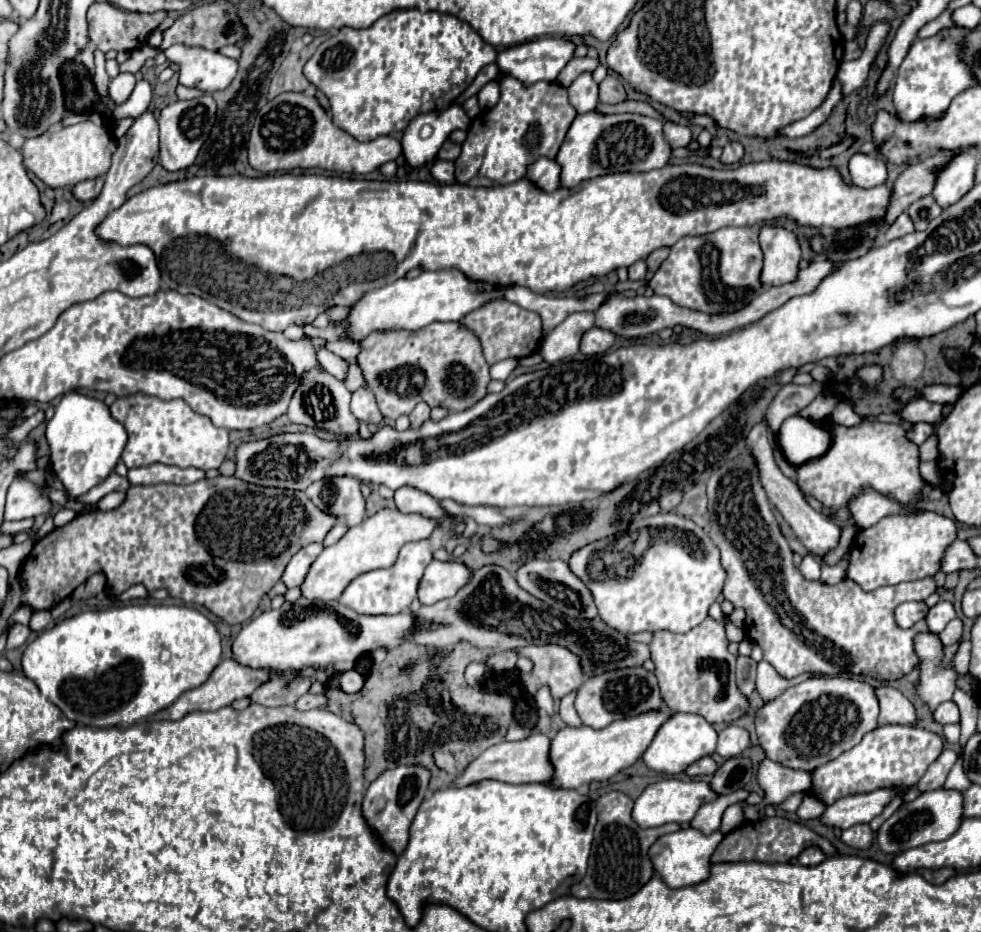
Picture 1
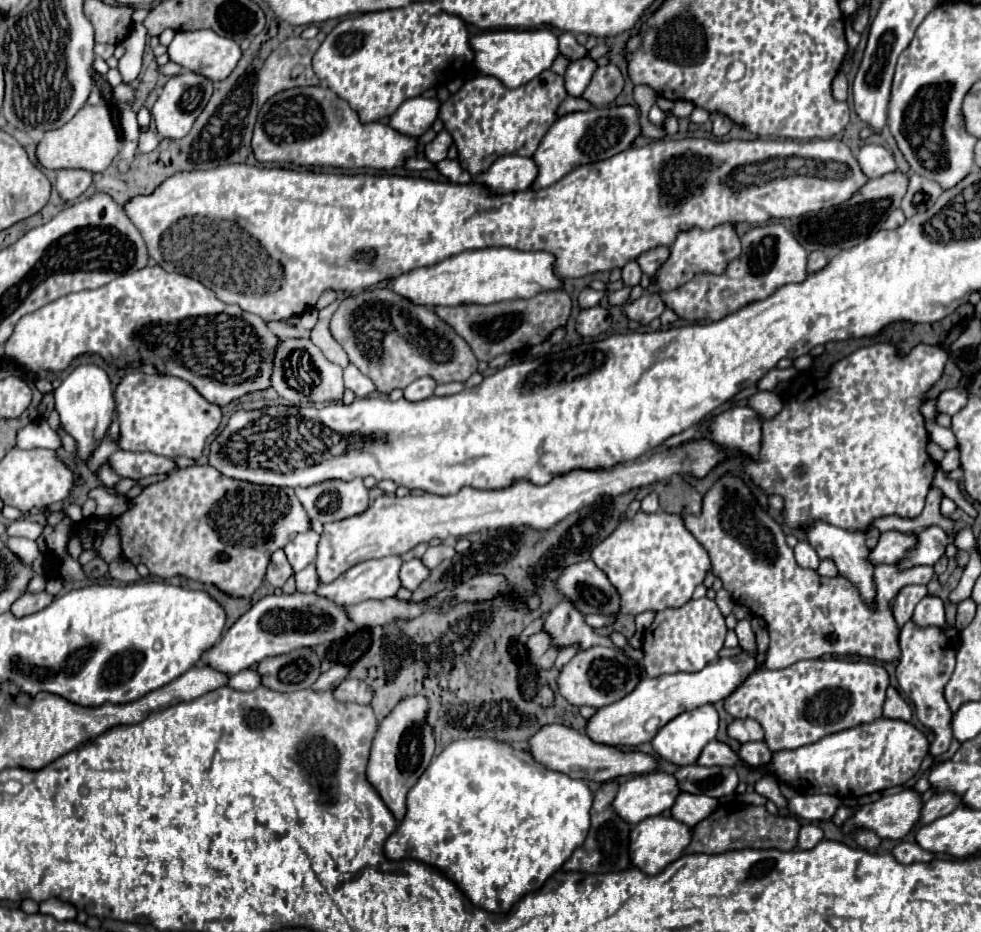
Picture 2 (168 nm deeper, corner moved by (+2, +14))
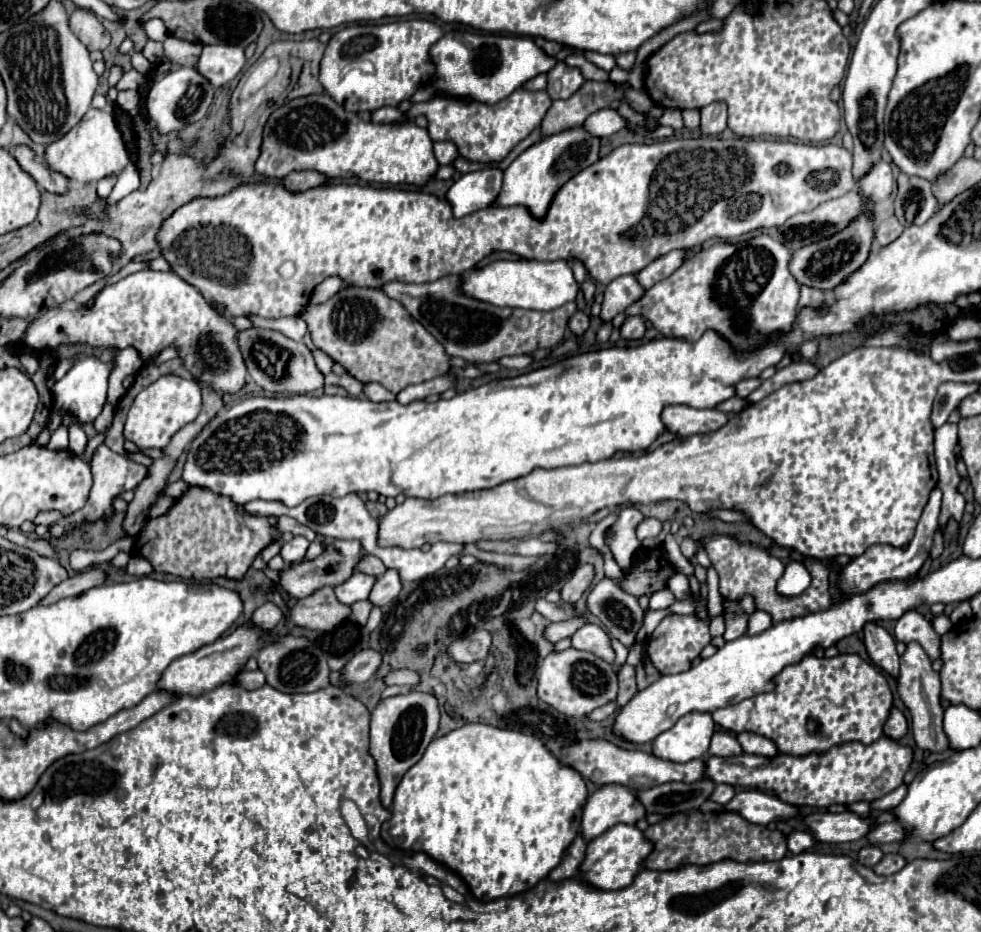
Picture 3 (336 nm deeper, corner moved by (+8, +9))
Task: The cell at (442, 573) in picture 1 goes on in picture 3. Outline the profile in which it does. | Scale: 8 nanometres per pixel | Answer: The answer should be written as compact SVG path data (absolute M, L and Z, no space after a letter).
M388 569L384 575L380 575L376 579L376 585L372 587L372 593L370 593L368 601L376 607L382 607L388 601L392 601L394 597L398 597L400 589L402 589L402 583L400 583L398 573L394 569Z

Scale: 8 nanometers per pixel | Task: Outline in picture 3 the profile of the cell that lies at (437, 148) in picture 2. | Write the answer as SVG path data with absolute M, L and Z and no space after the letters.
M438 141L438 143L434 143L434 155L440 165L450 165L460 153L458 153L456 145L452 145L452 141Z

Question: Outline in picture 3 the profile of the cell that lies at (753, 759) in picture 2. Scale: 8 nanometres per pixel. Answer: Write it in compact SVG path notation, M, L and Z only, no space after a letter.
M716 731L712 735L712 743L708 749L708 757L710 755L718 755L718 757L730 757L730 755L740 755L742 747L736 741L736 737L732 733L726 731Z

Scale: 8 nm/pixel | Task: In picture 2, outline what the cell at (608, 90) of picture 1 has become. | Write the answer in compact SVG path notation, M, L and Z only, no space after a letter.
M614 64L596 68L590 86L584 90L582 98L586 98L592 106L604 106L610 104L624 88L624 78L620 70Z

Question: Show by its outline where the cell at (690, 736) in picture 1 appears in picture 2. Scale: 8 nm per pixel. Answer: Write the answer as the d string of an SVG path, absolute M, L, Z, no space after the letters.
M704 704L698 706L694 710L686 710L682 714L678 714L674 720L670 720L666 726L662 726L658 730L658 734L652 738L652 748L656 750L656 754L676 766L688 766L694 764L696 758L700 756L702 748L716 738L718 732L718 712L712 704Z

